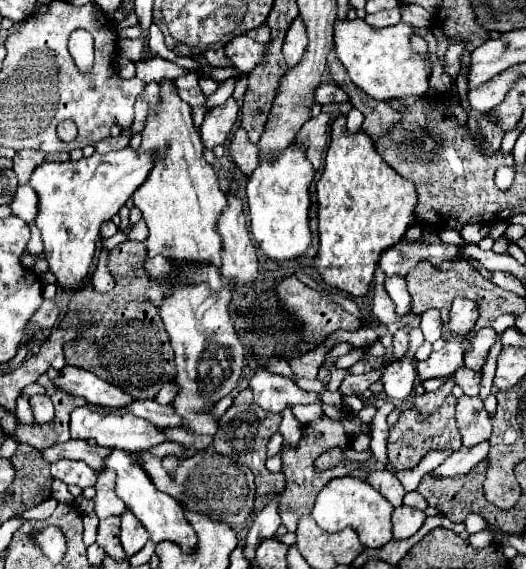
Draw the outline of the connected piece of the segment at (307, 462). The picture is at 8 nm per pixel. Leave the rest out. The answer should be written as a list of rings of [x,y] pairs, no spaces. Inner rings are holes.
[[[321,416],[319,420],[303,426],[303,436],[301,440],[291,446],[291,444],[283,444],[283,450],[281,450],[281,460],[283,460],[283,466],[281,466],[281,472],[285,474],[285,488],[277,494],[279,496],[279,514],[281,514],[281,520],[283,524],[289,528],[289,532],[295,532],[297,530],[297,522],[301,516],[305,514],[311,514],[313,510],[313,502],[315,502],[315,496],[319,494],[319,490],[331,480],[331,478],[341,478],[341,476],[349,476],[353,474],[355,470],[361,468],[361,462],[349,462],[349,460],[343,460],[339,462],[335,468],[331,470],[325,470],[325,472],[317,472],[313,468],[313,462],[333,450],[333,448],[341,448],[341,450],[349,450],[353,446],[353,438],[347,436],[343,424],[339,420],[333,420],[329,416]]]

